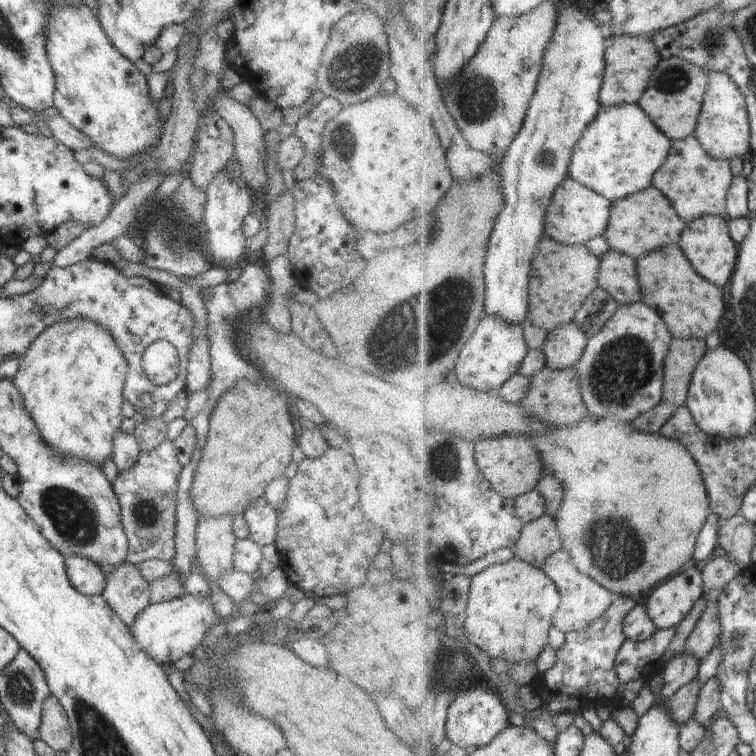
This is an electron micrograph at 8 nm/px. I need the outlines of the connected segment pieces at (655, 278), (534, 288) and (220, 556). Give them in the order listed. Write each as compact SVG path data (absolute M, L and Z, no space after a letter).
M679 244L655 250L638 261L643 301L664 317L675 338L698 336L705 340L710 332L717 330L726 314L722 287L704 278Z
M544 235L533 262L530 276L530 312L528 324L550 332L577 318L581 306L599 286L601 258L585 245L567 245Z
M222 515L219 517L198 517L195 528L195 554L200 559L205 577L208 577L212 582L216 582L216 587L219 588L217 580L220 573L224 571L234 571L233 554L237 536L233 531L233 518L230 515Z

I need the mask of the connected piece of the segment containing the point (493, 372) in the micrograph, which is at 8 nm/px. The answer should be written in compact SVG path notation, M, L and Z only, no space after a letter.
M488 315L476 329L474 336L468 341L468 344L463 348L461 355L459 356L457 366L454 369L457 374L456 383L470 388L482 391L499 391L501 388L511 380L514 375L518 375L524 361L527 359L528 353L531 349L526 342L526 334L524 334L524 323L522 325L511 325L501 318Z

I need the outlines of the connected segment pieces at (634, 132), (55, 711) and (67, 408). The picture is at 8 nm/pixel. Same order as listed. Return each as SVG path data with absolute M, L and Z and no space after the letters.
M638 103L603 106L574 149L570 176L613 203L654 185L656 173L668 160L673 140Z
M52 694L43 706L39 738L56 754L68 753L72 748L72 733L65 710Z
M74 317L64 321L56 321L48 325L29 346L29 349L18 358L19 369L13 376L12 381L23 396L25 409L30 413L33 423L39 428L40 434L43 436L44 442L53 448L55 453L66 455L67 458L72 459L86 459L101 466L102 462L106 460L113 453L113 438L114 435L120 431L122 415L120 414L120 407L124 402L123 390L125 387L125 380L128 374L128 363L124 353L120 350L119 344L116 342L115 336L112 336L110 331L102 328L96 321L90 320L88 317Z

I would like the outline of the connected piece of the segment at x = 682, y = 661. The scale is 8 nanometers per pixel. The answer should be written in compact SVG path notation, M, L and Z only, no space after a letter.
M682 653L674 657L662 667L664 674L663 698L672 698L683 686L699 677L703 660L690 653Z

